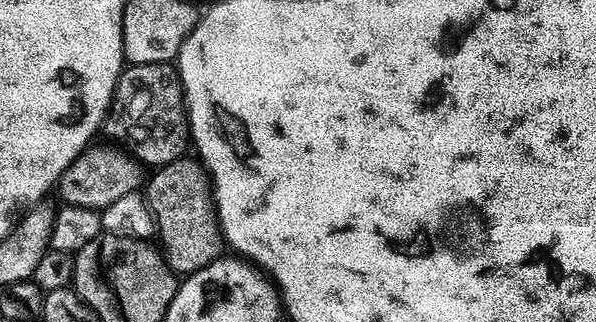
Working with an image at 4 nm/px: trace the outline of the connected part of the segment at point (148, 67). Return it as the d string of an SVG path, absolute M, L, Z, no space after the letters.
M169 62L127 65L118 77L104 134L105 130L108 137L127 141L125 149L143 167L167 166L172 160L183 157L190 142L190 123L186 121L186 103L177 69Z

